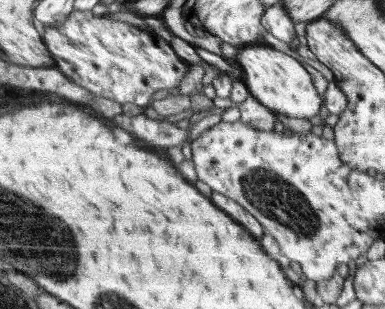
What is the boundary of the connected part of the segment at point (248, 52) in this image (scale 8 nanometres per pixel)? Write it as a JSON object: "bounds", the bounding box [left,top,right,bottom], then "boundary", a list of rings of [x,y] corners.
{"bounds":[236,44,323,120],"boundary":[[[253,44],[239,49],[236,60],[244,72],[244,84],[250,95],[259,99],[274,113],[307,120],[320,115],[323,97],[318,93],[309,67],[293,53],[287,54],[272,45]]]}

